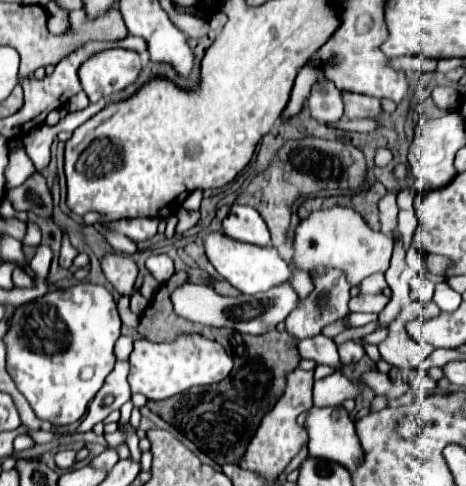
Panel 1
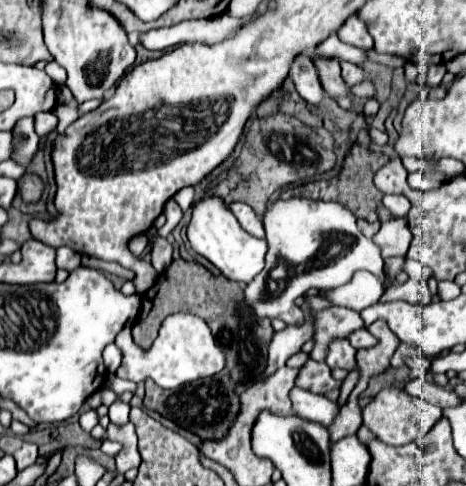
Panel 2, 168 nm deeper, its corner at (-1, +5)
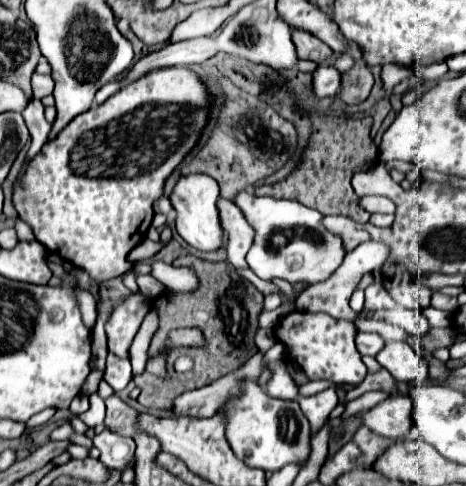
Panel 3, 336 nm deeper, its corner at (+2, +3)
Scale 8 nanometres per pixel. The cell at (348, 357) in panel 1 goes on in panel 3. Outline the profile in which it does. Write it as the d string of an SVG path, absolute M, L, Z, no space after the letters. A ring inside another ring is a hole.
M358 332L356 334L356 348L364 356L376 356L384 348L384 340L380 334L372 332Z

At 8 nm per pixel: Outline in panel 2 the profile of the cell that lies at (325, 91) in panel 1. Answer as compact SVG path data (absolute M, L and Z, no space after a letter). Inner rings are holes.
M301 54L299 58L295 58L295 62L291 62L291 74L289 78L295 84L295 90L301 94L301 98L305 98L311 104L319 104L323 98L323 88L317 76L317 68L311 62L309 56Z

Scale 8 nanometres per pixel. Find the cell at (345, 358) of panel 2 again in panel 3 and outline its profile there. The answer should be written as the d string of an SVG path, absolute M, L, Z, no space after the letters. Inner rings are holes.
M292 312L277 324L274 328L276 338L290 346L290 358L300 364L310 380L326 378L336 384L360 384L364 380L366 366L354 344L356 328L352 322L336 320L328 314Z

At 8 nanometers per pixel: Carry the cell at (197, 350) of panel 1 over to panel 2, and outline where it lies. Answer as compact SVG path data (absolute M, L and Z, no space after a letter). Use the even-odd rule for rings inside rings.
M173 314L169 316L159 330L159 336L155 338L153 346L145 352L141 350L133 338L131 328L125 326L117 338L117 348L123 352L121 366L117 368L117 376L131 382L143 382L145 378L153 378L161 388L177 390L179 386L191 384L201 378L208 378L223 370L225 366L225 354L219 350L219 346L213 340L211 330L207 324L193 316L193 314Z

